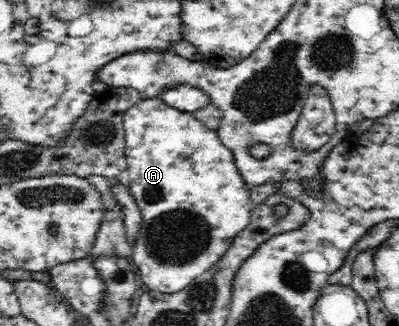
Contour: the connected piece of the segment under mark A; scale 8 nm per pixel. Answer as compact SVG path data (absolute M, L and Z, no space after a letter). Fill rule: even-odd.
M158 97L140 99L125 112L123 127L125 130L125 156L127 157L127 170L124 178L142 215L142 228L134 240L134 246L131 246L132 262L140 269L144 286L148 287L150 291L165 294L182 291L189 287L197 276L213 268L214 264L217 264L226 255L234 238L250 223L250 216L256 204L250 198L248 184L244 182L234 164L233 151L222 144L217 130L206 127L202 121L192 117L192 113L172 108Z

